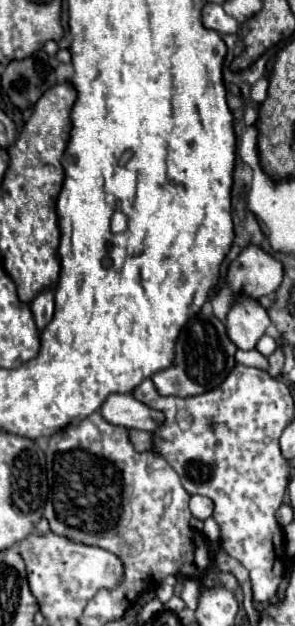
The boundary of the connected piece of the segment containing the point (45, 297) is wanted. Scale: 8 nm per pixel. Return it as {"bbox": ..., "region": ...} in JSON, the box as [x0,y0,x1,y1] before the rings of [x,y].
{"bbox":[31,289,53,331],"region":[[[47,289],[35,297],[35,301],[31,303],[31,313],[33,313],[37,329],[43,331],[47,327],[47,323],[53,319],[53,291],[51,289]]]}

